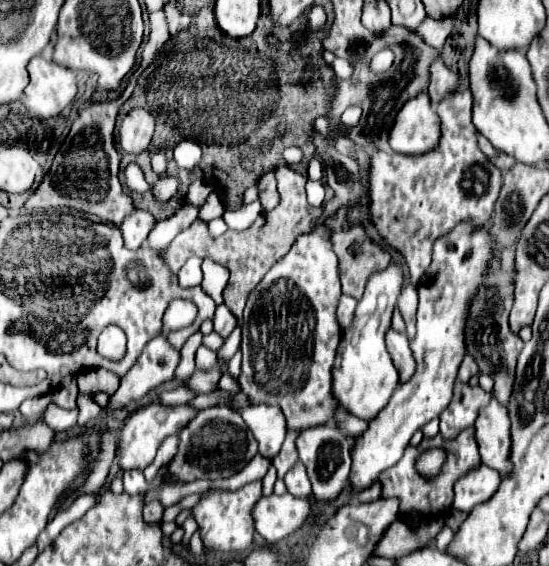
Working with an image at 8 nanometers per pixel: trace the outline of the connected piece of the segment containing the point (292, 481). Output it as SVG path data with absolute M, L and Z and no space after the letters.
M301 462L295 464L285 474L285 484L287 484L287 492L293 496L309 496L311 494L311 482L309 482L305 466Z

